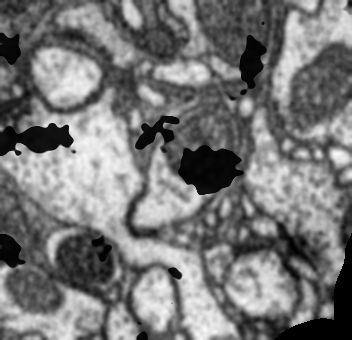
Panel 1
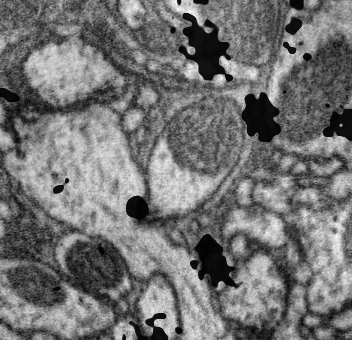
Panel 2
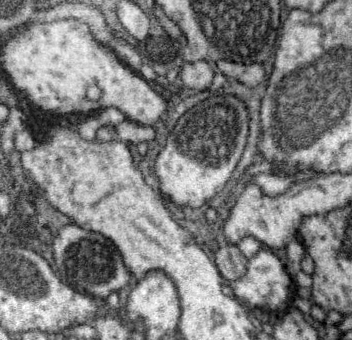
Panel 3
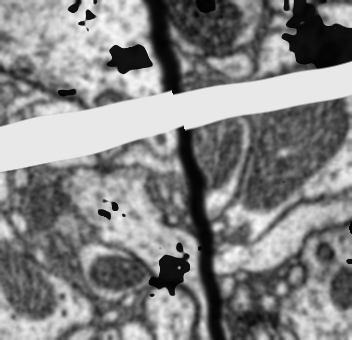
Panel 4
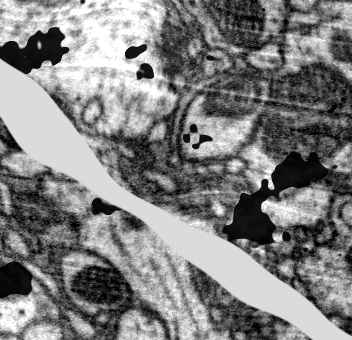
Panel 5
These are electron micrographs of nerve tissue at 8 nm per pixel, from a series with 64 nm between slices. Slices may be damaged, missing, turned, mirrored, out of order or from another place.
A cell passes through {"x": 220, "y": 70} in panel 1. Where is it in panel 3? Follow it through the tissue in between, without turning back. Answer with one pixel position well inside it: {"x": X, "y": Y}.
{"x": 253, "y": 74}

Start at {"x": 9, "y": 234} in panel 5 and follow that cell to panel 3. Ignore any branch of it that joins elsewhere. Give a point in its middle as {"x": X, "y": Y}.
{"x": 1, "y": 201}

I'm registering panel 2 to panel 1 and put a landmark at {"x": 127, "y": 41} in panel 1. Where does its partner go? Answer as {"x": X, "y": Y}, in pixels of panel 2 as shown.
{"x": 126, "y": 35}

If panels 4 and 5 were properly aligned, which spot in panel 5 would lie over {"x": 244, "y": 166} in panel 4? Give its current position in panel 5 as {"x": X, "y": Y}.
{"x": 261, "y": 117}

